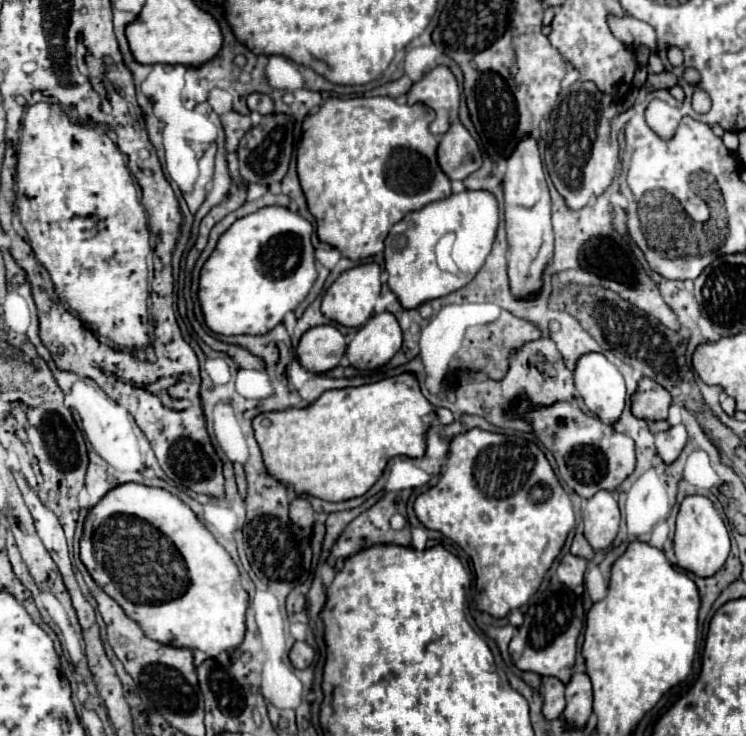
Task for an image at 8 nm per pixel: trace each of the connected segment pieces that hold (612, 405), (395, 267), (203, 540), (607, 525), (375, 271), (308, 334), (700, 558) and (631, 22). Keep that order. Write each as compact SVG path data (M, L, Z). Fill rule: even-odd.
M600 352L582 354L576 362L576 368L574 368L574 384L576 384L578 394L586 402L588 410L592 410L602 422L612 426L620 418L620 412L626 406L628 394L626 394L622 374L618 372L618 368L604 354L600 354Z
M464 190L460 194L452 194L444 200L414 210L396 222L384 240L384 262L388 272L388 288L396 294L402 308L418 308L424 302L448 296L450 292L466 286L490 254L496 226L498 204L496 198L484 190ZM449 233L455 234L452 258L448 258L452 264L454 261L455 266L450 266L450 272L441 270L434 256L436 242Z
M126 482L108 490L84 520L80 560L94 582L114 598L126 616L136 620L152 640L190 650L198 648L214 658L220 652L234 650L244 638L248 592L240 584L236 564L196 514L164 488Z
M606 490L596 492L582 510L584 520L584 536L594 546L594 550L608 548L616 534L620 524L620 510L614 496Z
M370 262L370 264L360 264L360 266L354 266L346 272L342 272L338 276L338 280L326 290L324 298L322 298L322 314L328 318L328 320L334 320L342 326L348 326L348 328L358 328L358 326L364 326L372 312L374 312L374 304L380 296L380 266Z
M314 326L306 330L296 346L298 362L312 374L324 374L338 366L344 352L344 336L334 326Z
M688 496L680 504L676 518L676 536L674 536L674 554L676 564L682 570L688 570L700 578L714 576L726 562L730 554L730 534L724 526L714 504L704 496Z
M610 14L608 16L608 26L612 30L612 34L622 42L626 44L628 48L638 48L640 44L648 46L652 52L656 52L656 34L654 34L654 28L646 22L640 22L636 20L634 16L630 14L624 14L624 16L614 16Z

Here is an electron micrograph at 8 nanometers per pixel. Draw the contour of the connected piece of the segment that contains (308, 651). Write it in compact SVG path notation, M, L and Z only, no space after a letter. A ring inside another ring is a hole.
M294 642L288 658L290 658L290 662L292 662L294 668L302 670L302 668L308 668L310 662L314 660L314 650L306 642Z

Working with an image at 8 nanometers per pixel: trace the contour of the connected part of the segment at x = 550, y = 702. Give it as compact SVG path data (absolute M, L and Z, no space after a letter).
M542 678L544 690L544 706L542 706L542 714L546 720L556 720L562 716L562 710L566 708L566 700L564 700L564 684L558 678Z

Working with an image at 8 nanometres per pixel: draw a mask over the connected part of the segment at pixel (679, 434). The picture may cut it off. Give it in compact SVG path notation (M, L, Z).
M682 424L656 434L656 452L664 464L672 464L682 454L684 446L686 446L686 428Z

